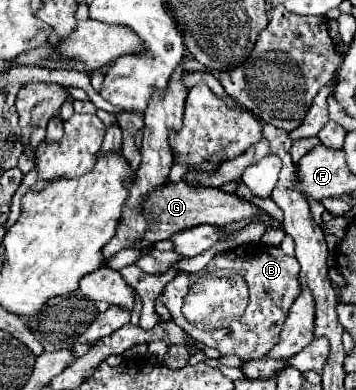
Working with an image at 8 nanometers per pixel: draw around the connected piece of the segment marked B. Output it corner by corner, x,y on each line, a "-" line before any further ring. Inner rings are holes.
242,245
234,247
230,251
224,251
216,255
210,261
210,267
228,267
236,273
242,273
250,287
250,303
246,307
246,313
234,321
234,325
228,325
226,329
218,329
218,333
202,333
194,329
194,325
186,325
186,317
182,317
182,297
186,297
188,283
194,281
194,273
178,273
162,291
160,301
170,309
172,321
180,325
192,339
196,339
202,345
218,349
222,355
238,355
240,359
260,359
264,357
280,337
280,329
288,317
290,305
294,303
294,297
300,293
300,283
298,283
298,261
290,255
286,255
280,247
270,247
270,245

